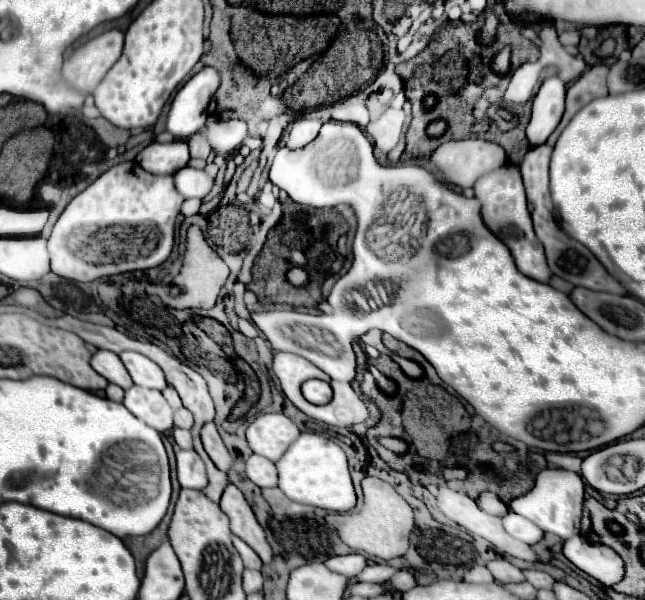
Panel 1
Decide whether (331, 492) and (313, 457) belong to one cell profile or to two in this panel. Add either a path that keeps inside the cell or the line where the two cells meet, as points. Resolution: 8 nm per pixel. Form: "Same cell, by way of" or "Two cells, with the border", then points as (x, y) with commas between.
Same cell, by way of (320, 475)

